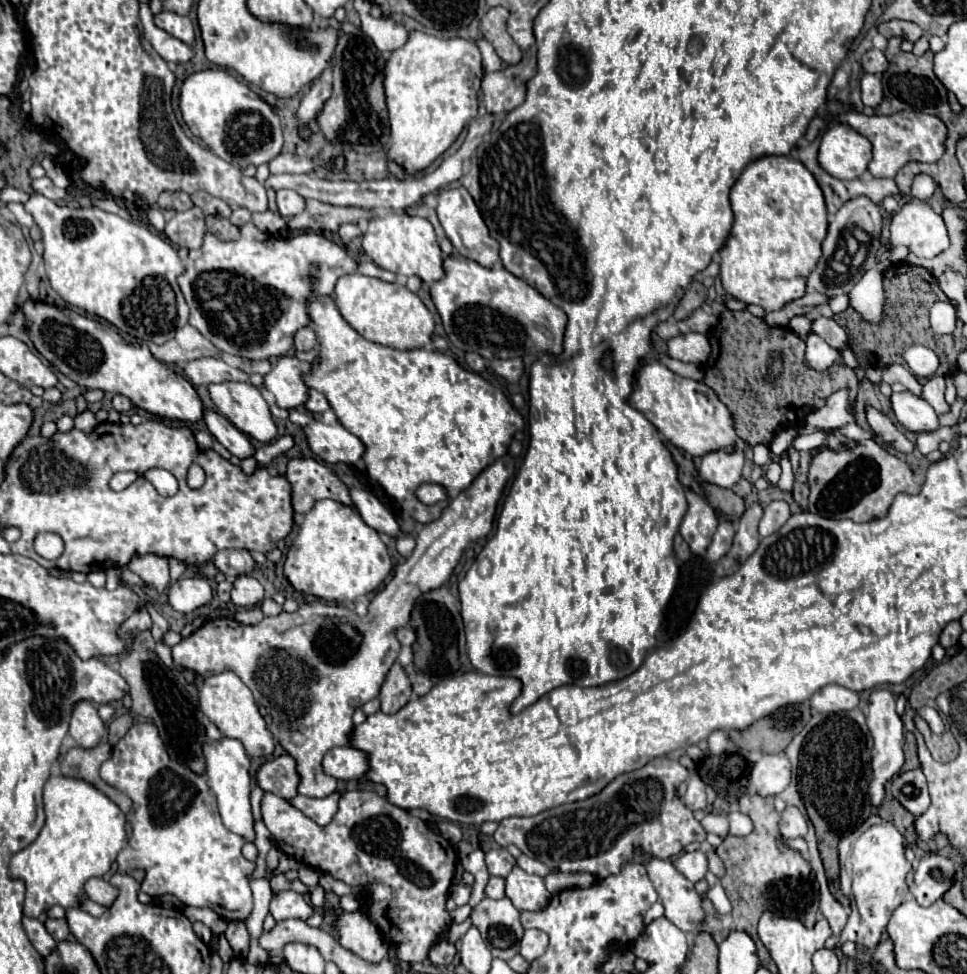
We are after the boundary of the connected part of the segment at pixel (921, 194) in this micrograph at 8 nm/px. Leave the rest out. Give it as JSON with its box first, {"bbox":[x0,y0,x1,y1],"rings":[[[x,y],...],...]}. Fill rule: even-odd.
{"bbox":[910,175,936,201],"rings":[[[918,175],[918,177],[914,179],[914,185],[912,185],[910,195],[912,195],[914,199],[926,201],[926,199],[932,197],[934,189],[936,189],[936,185],[934,185],[934,181],[932,181],[928,175]]]}

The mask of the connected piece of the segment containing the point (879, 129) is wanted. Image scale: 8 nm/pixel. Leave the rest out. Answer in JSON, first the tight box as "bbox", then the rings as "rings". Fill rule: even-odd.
{"bbox":[838,111,946,177],"rings":[[[850,111],[850,113],[842,113],[842,117],[838,117],[838,123],[850,125],[854,131],[858,131],[860,135],[864,135],[870,143],[872,143],[872,153],[874,159],[868,165],[868,171],[874,177],[894,177],[898,173],[898,169],[902,169],[906,163],[910,161],[924,161],[924,163],[934,163],[938,161],[946,147],[946,125],[932,115],[926,113],[918,113],[918,111],[900,111],[888,117],[880,117],[880,115],[864,115],[860,111]]]}

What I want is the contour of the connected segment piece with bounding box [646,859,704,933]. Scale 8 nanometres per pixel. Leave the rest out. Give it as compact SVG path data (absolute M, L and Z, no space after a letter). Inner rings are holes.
M650 859L646 869L666 909L666 919L670 919L684 933L702 931L704 909L702 897L696 893L694 883L678 873L670 861Z

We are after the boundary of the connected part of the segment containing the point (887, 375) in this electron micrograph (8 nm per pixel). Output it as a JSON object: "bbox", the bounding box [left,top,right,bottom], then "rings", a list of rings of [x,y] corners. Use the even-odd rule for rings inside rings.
{"bbox":[882,365,922,395],"rings":[[[890,365],[882,369],[882,379],[884,383],[902,383],[910,393],[920,395],[922,393],[922,383],[916,379],[916,375],[912,375],[908,369],[904,369],[902,365]]]}

